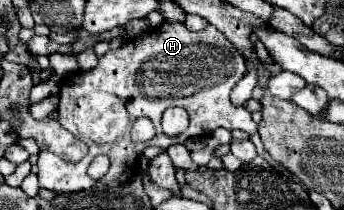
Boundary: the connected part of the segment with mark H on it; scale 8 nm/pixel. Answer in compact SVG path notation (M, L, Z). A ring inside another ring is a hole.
M163 22L159 28L147 32L147 36L137 38L133 42L127 42L125 46L117 48L115 52L107 52L103 58L99 58L99 64L95 70L89 72L77 72L75 76L71 76L69 80L63 82L61 92L59 92L59 124L63 128L67 128L71 134L75 134L79 140L83 140L89 146L87 156L77 162L77 164L65 164L65 160L61 160L59 156L41 150L39 152L39 186L59 192L59 194L69 194L69 192L81 192L81 190L90 189L95 180L87 176L87 166L91 164L91 160L97 154L107 154L111 158L111 168L109 172L101 178L104 185L115 187L123 182L123 174L125 174L125 182L131 178L131 160L135 160L143 148L147 144L137 144L131 140L131 126L139 116L147 116L151 118L151 122L157 128L157 136L149 140L149 146L157 146L167 150L173 144L185 144L189 138L193 136L203 136L211 134L213 130L227 128L227 130L243 130L247 134L257 132L257 124L251 120L251 114L243 108L243 106L235 106L229 100L229 92L231 88L247 74L247 62L245 58L237 52L237 48L231 46L231 42L213 26L207 26L201 32L191 32L187 30L183 24L177 22ZM171 106L181 106L185 110L189 110L189 120L191 120L191 112L193 112L193 120L189 124L189 128L175 136L169 138L163 134L161 130L161 114L171 108Z

